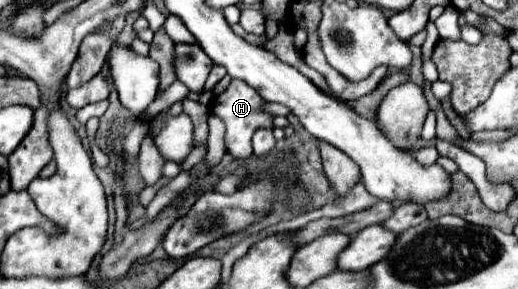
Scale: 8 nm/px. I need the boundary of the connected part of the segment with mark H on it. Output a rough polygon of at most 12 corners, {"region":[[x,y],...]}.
{"region":[[231,80],[211,108],[227,126],[235,160],[251,152],[255,130],[273,128],[265,100],[243,80]]}

